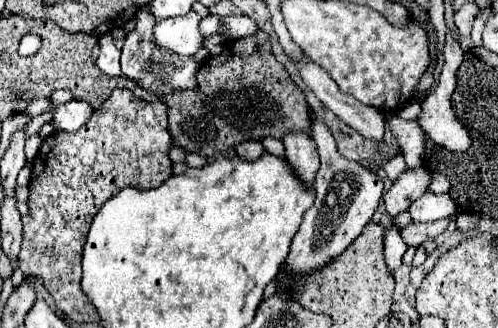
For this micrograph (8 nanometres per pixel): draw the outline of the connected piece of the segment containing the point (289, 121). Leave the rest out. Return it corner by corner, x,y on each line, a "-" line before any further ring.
257,30
255,36
239,38
235,42
227,42
219,56
211,56
197,74
197,90
177,90
169,96
159,96
167,104
169,116
169,132
175,146
185,152
201,154
203,158
211,158
223,154
235,144
251,138
283,138
287,132
311,132
311,114
303,92
293,84
285,68
271,54
269,38

